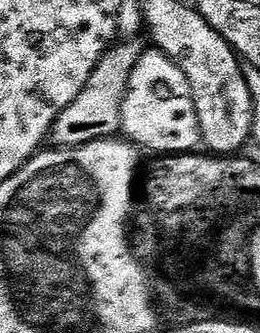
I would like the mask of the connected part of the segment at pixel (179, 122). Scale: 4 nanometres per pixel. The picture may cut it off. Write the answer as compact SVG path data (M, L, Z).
M155 48L145 49L138 64L134 64L128 91L124 93L120 124L123 133L137 147L145 151L157 150L155 153L160 156L192 152L201 145L200 125L190 84L182 68L178 68L178 64L170 61L162 51Z

